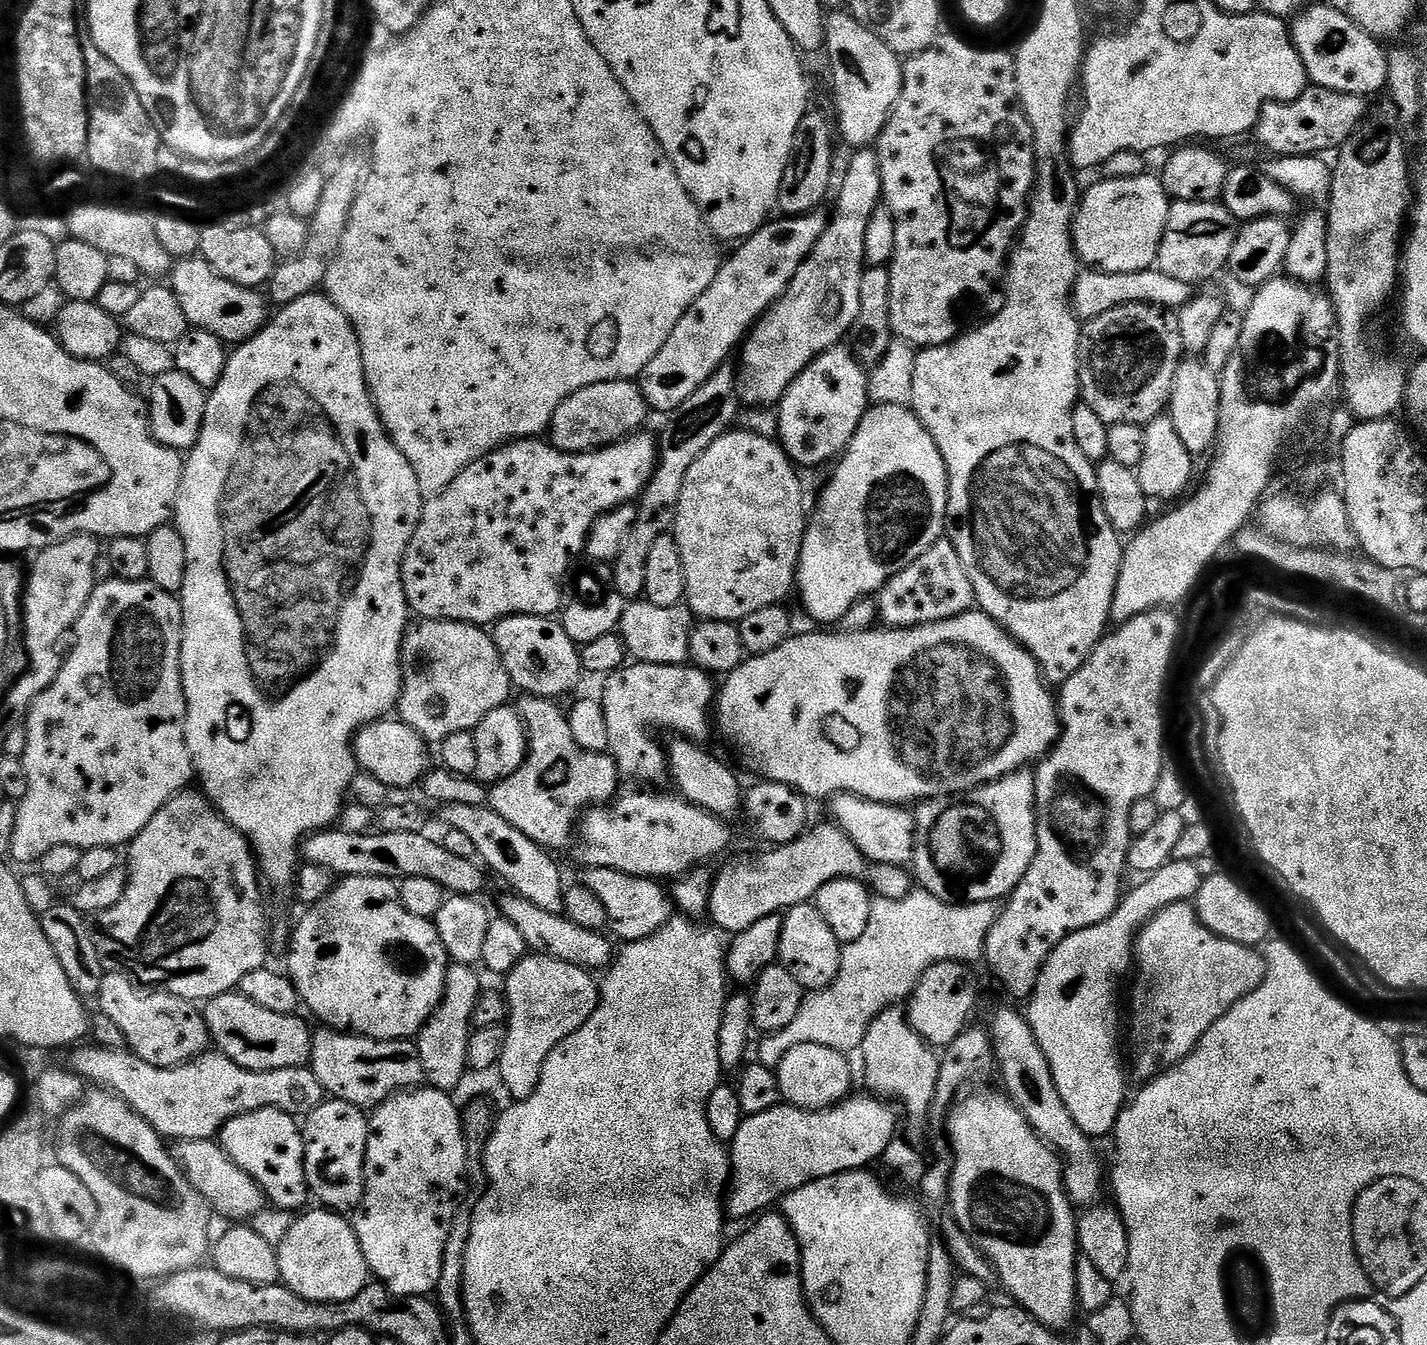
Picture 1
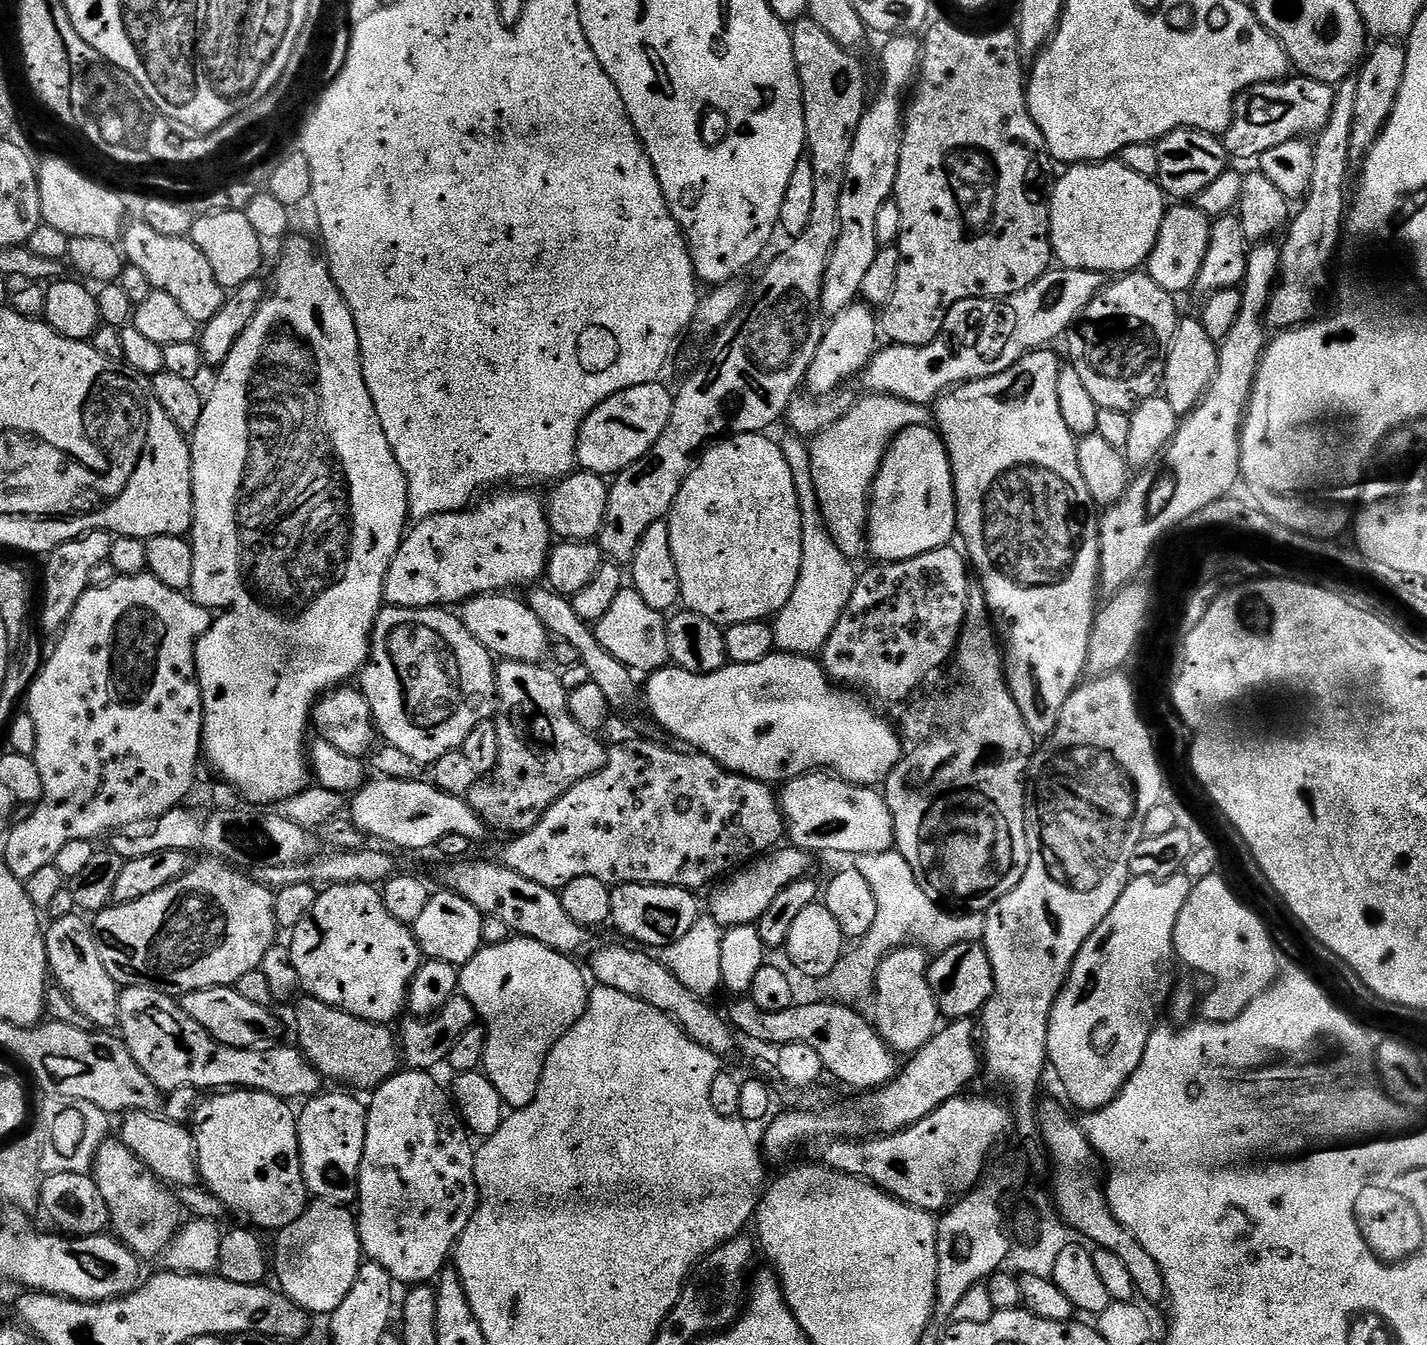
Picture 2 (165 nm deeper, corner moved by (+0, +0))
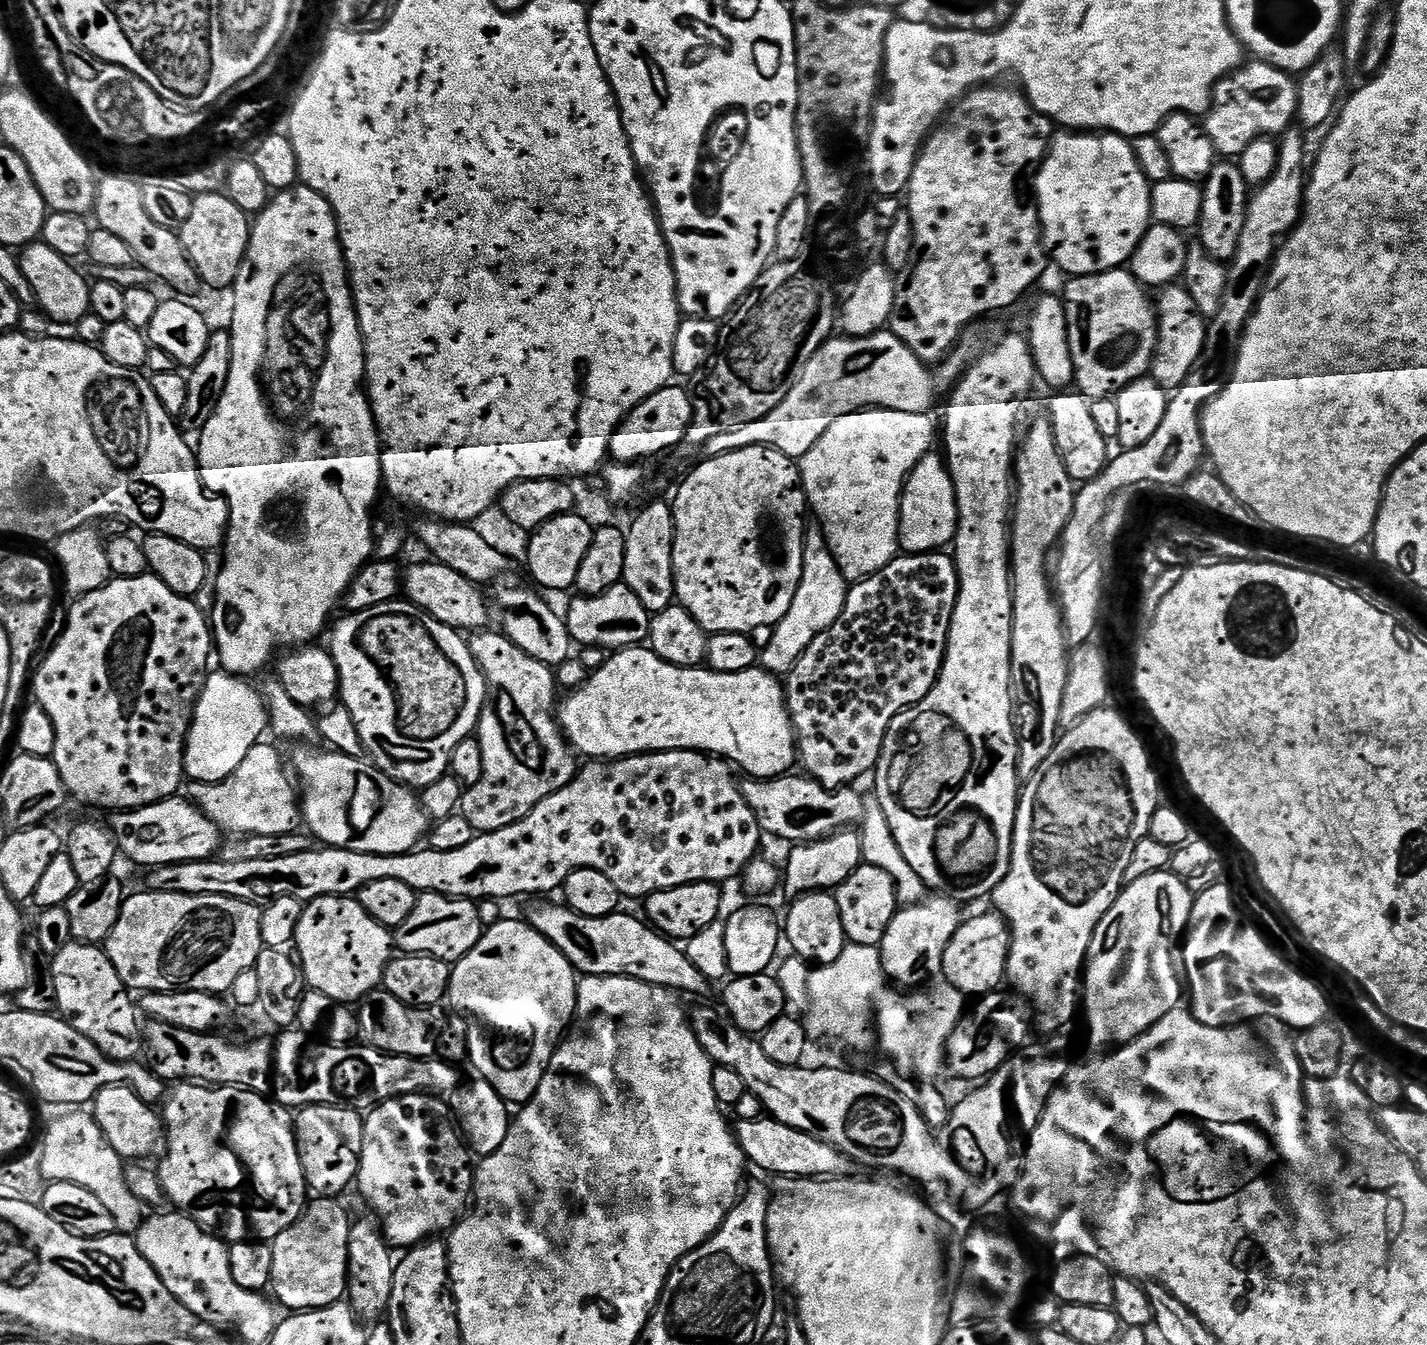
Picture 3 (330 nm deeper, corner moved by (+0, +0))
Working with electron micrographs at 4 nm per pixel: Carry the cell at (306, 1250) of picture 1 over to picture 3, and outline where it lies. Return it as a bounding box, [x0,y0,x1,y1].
[271,1198,353,1312]

